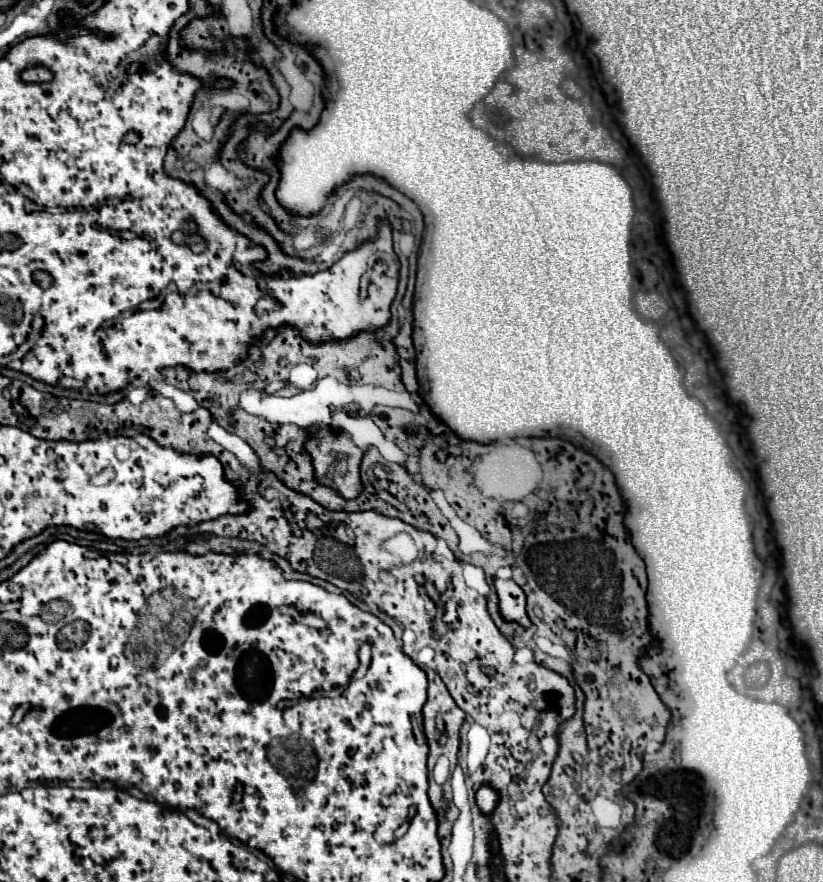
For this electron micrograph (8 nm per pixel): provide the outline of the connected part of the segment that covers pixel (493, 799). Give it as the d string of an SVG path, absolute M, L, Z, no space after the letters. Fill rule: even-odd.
M481 786L481 788L477 790L475 798L477 798L477 804L479 804L481 812L485 812L485 814L491 814L491 812L495 810L495 804L497 804L497 800L499 800L499 794L497 794L493 788Z

